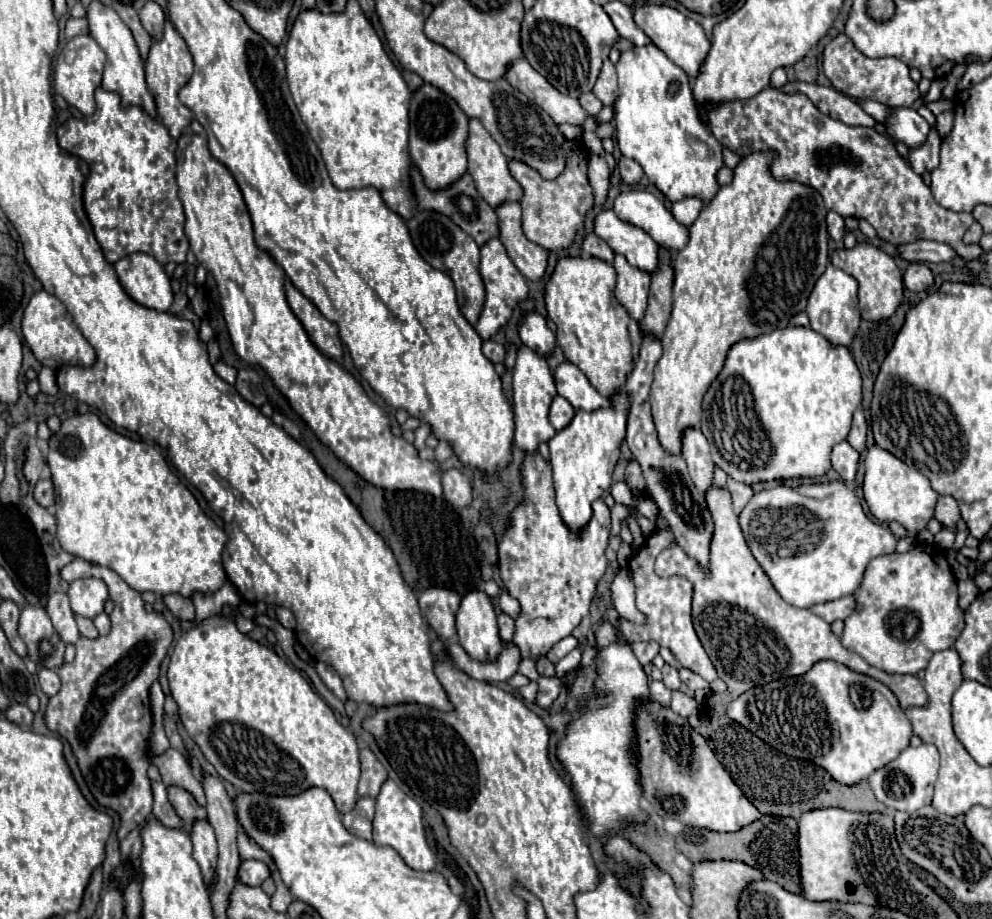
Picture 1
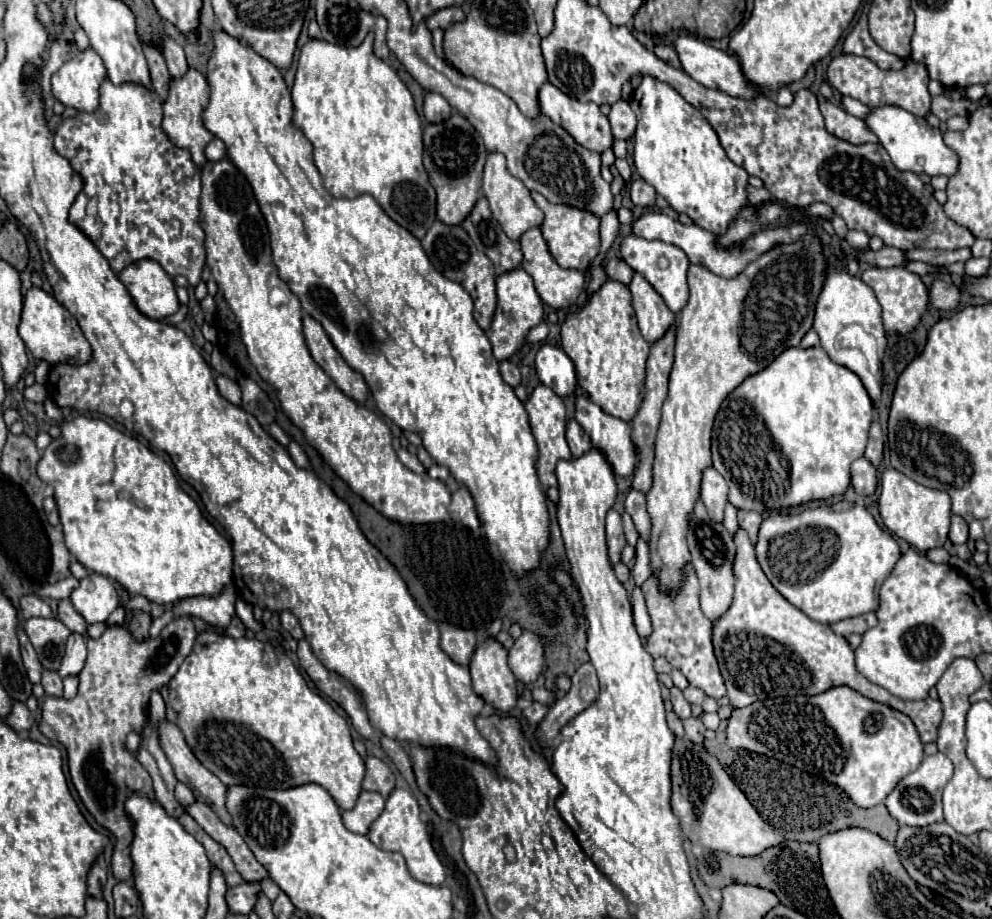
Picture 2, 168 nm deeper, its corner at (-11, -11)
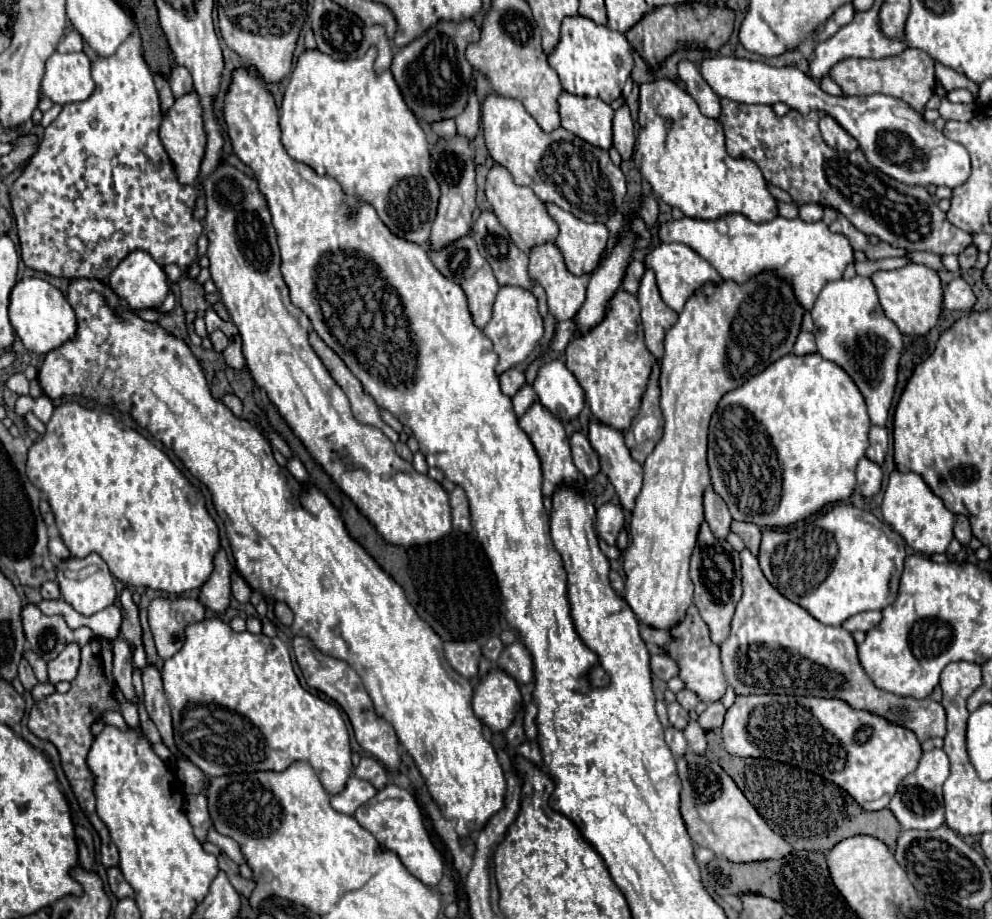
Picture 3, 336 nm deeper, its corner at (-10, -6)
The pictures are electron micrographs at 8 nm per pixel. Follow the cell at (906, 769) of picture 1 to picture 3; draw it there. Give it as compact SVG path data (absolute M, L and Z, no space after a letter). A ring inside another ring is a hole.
M932 749L922 755L916 771L902 779L896 795L892 797L888 809L894 813L902 829L936 829L944 823L944 799L942 799L942 785L950 775L950 763L942 749Z

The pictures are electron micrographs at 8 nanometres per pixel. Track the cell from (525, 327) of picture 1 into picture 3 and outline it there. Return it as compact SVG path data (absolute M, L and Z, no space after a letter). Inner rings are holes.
M552 359L540 365L534 379L534 389L540 403L548 407L560 421L578 417L584 407L584 391L574 373L560 359Z

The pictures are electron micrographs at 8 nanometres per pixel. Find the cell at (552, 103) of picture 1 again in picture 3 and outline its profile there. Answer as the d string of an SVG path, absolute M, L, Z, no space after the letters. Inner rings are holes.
M562 91L558 97L558 113L564 129L590 145L610 149L614 109L608 103L598 97L578 97Z

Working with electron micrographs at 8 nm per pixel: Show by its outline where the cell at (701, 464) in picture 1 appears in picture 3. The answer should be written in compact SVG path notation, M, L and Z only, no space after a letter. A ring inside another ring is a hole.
M708 485L704 491L704 517L706 517L712 533L720 539L726 539L726 535L730 531L732 515L728 511L724 499L714 491L712 485Z

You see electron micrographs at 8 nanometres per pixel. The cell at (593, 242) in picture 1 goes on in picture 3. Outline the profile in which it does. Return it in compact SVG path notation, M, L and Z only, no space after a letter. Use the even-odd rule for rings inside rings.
M632 259L632 261L628 263L628 267L626 267L626 275L624 275L624 279L622 279L622 289L626 289L628 293L634 293L634 295L636 295L642 273L644 273L644 263Z

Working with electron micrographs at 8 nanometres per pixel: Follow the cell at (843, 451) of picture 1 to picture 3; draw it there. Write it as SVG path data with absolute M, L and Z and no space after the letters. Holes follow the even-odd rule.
M862 457L856 467L856 479L858 479L858 491L864 497L872 497L882 487L882 469L874 461Z

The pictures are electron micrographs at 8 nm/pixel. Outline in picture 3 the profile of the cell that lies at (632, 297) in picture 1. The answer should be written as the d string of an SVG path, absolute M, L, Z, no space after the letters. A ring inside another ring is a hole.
M650 269L644 271L638 287L638 301L642 307L642 325L644 325L644 337L646 347L650 353L660 359L664 353L664 337L666 331L678 321L678 313L672 311L660 297L660 291L656 287L654 273Z

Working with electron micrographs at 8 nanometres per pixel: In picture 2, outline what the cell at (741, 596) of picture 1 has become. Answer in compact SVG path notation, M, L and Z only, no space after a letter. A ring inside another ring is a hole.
M739 530L735 534L735 546L735 598L723 620L713 626L715 656L727 686L727 698L735 708L743 708L765 698L799 694L815 696L837 686L849 686L869 700L907 714L913 720L923 744L937 740L939 724L943 720L939 700L925 698L917 702L905 702L891 696L885 688L863 680L855 668L855 656L849 642L843 636L837 636L827 624L811 620L773 588L759 568L755 548L751 540L747 540L747 532Z

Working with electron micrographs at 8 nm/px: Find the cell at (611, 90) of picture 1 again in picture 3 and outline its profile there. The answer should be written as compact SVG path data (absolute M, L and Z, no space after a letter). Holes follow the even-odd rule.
M624 103L620 109L614 111L614 147L622 155L622 159L630 159L634 153L634 121L630 115L630 107Z

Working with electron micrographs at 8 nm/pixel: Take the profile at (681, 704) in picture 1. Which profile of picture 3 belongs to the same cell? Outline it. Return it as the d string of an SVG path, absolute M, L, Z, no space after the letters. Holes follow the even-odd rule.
M690 721L684 727L684 737L688 741L690 751L694 751L698 755L704 755L704 751L706 751L706 735L704 735L704 729L698 725L698 721Z

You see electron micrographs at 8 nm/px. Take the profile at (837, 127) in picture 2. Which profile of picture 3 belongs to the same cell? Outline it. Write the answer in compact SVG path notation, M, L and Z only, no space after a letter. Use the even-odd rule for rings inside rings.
M822 115L820 119L820 133L824 137L824 141L838 151L854 151L858 149L858 141L844 129L838 125L838 121L830 115Z

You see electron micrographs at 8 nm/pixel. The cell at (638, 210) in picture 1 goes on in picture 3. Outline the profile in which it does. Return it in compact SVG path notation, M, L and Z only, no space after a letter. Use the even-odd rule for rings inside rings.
M732 213L716 221L702 221L692 217L672 219L658 225L658 239L664 243L684 243L704 257L720 277L744 283L764 269L772 269L778 277L786 279L806 311L812 309L816 297L828 281L842 277L848 263L854 261L854 247L844 235L832 233L824 221L806 223L798 219L776 217L766 223L752 223L744 215Z

